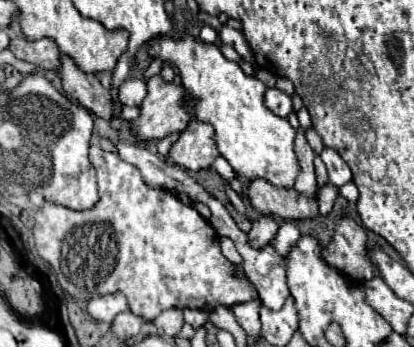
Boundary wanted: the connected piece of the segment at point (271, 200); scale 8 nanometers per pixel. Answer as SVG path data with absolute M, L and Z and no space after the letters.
M253 180L249 186L253 208L283 220L315 220L319 218L317 198L299 194L297 190L275 188L265 180Z

